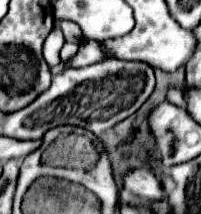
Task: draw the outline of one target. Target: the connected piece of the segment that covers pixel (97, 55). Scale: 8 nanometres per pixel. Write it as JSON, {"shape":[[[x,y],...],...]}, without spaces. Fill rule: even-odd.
{"shape":[[[84,39],[80,43],[80,51],[64,63],[64,67],[86,67],[86,65],[92,65],[92,63],[98,63],[98,61],[104,61],[104,59],[110,59],[112,55],[104,55],[104,49],[100,47],[100,41],[94,41],[94,39]]]}

